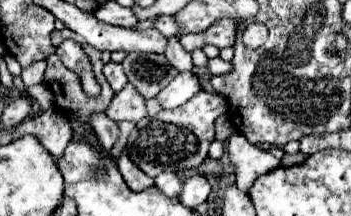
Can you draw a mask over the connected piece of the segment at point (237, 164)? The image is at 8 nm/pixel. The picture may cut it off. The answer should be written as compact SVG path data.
M231 136L227 148L229 148L229 160L237 174L237 188L245 194L251 190L253 182L259 176L279 166L279 160L271 152L251 146L243 136Z

